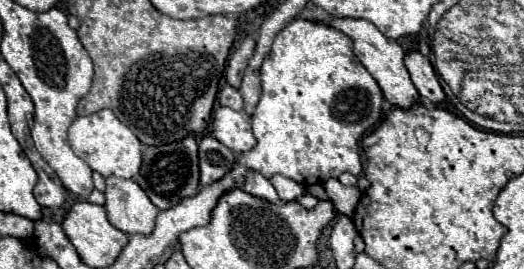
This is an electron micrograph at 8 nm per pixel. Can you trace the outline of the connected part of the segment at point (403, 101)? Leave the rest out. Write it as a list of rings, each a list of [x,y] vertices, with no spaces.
[[[330,17],[328,25],[336,31],[342,31],[344,35],[348,35],[354,43],[354,55],[360,59],[360,63],[368,69],[368,73],[376,79],[376,83],[380,85],[384,97],[392,103],[392,105],[398,105],[398,107],[412,107],[414,103],[420,101],[420,95],[416,91],[416,87],[412,85],[412,79],[404,67],[404,51],[402,47],[384,37],[370,21],[366,19],[352,19],[352,17]]]

